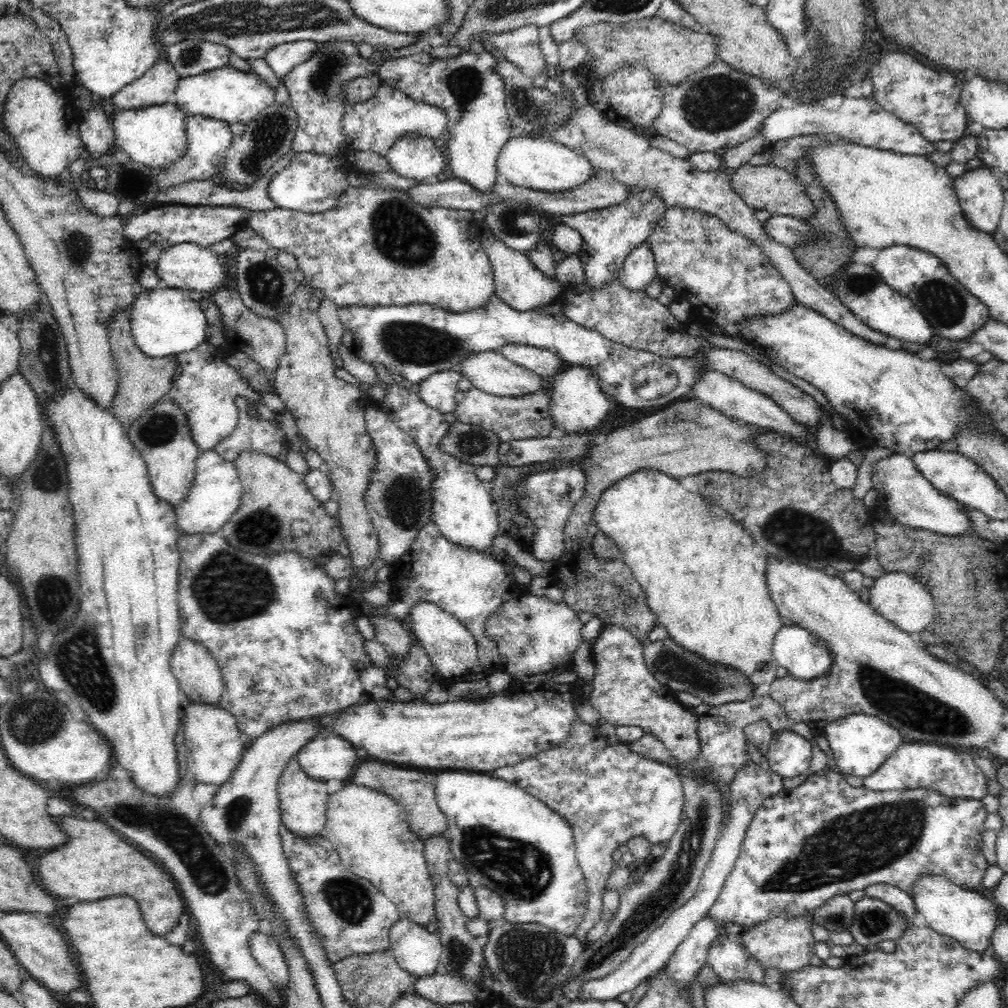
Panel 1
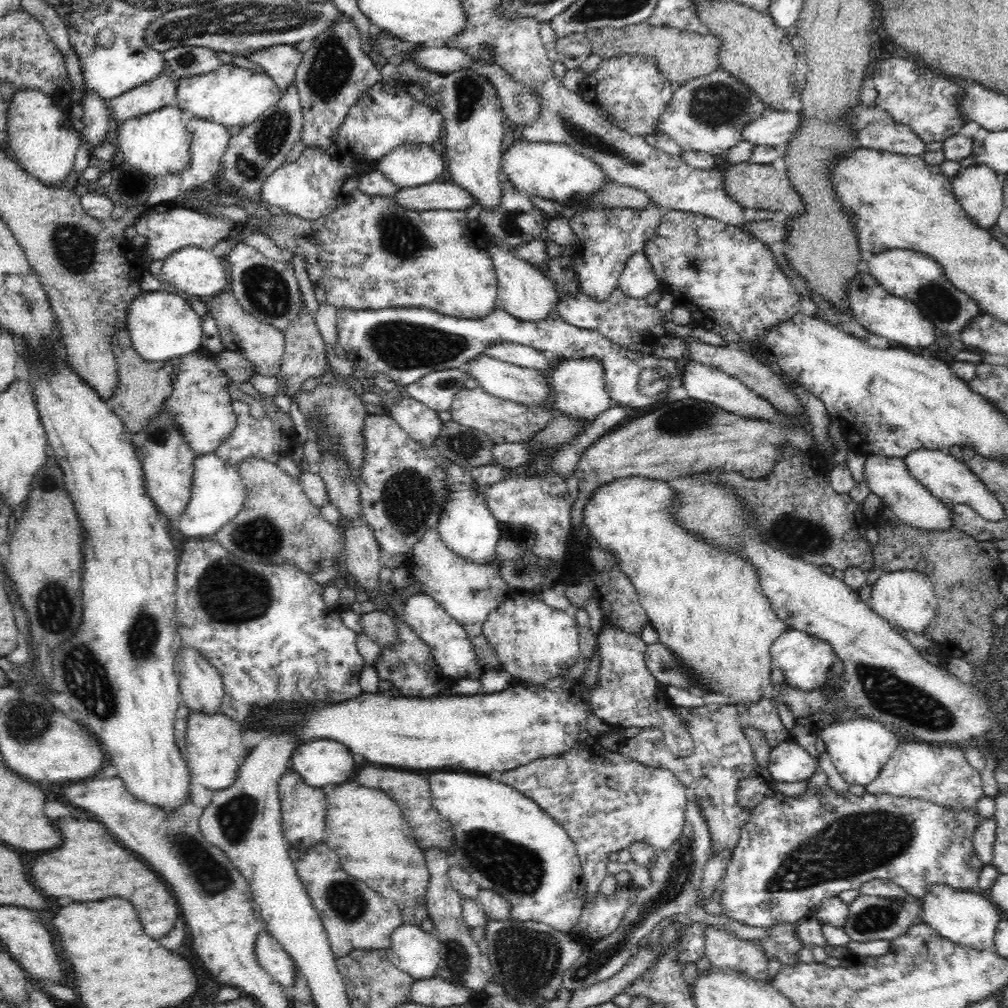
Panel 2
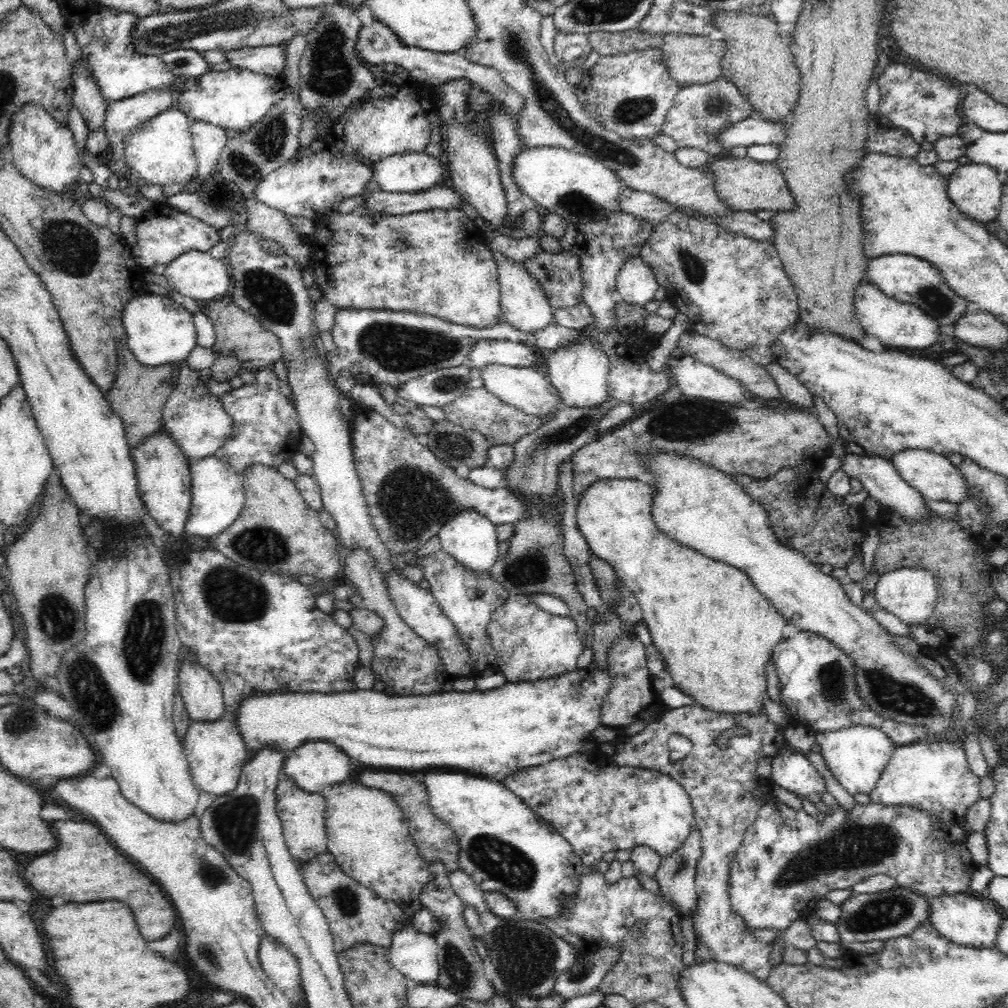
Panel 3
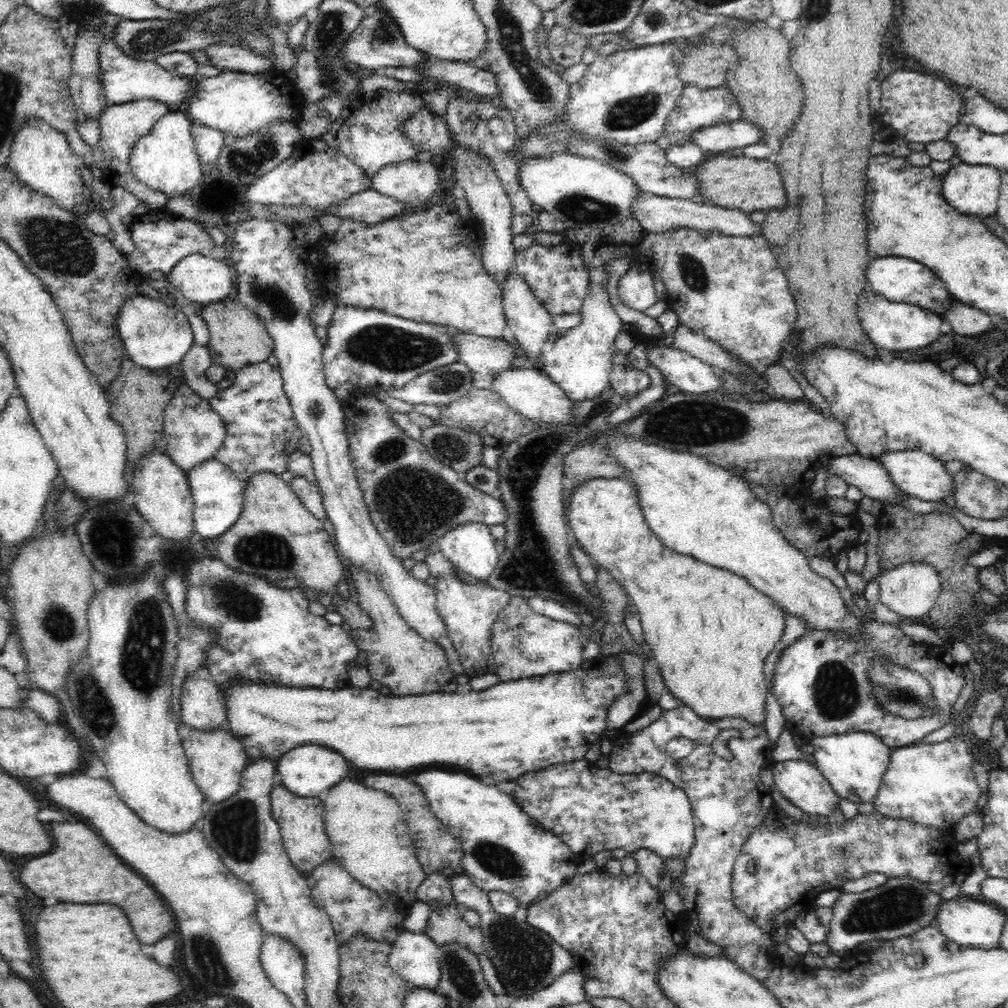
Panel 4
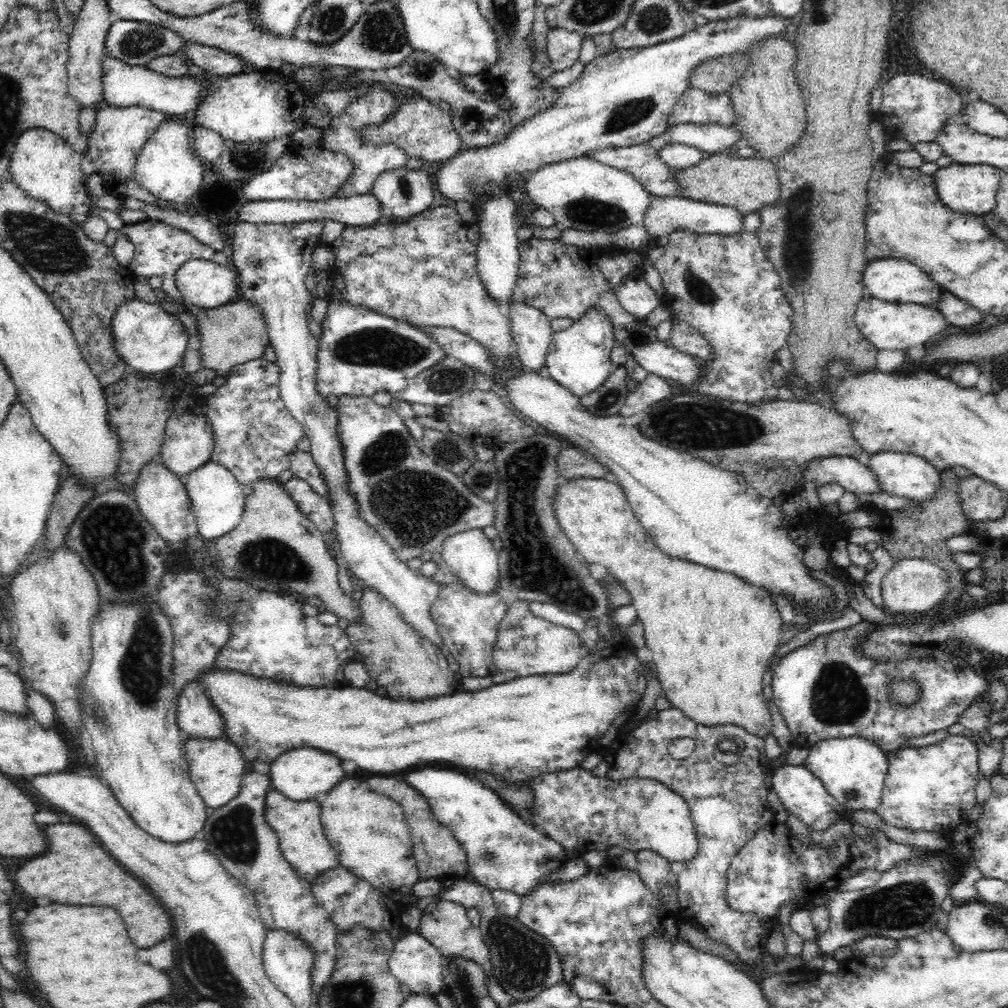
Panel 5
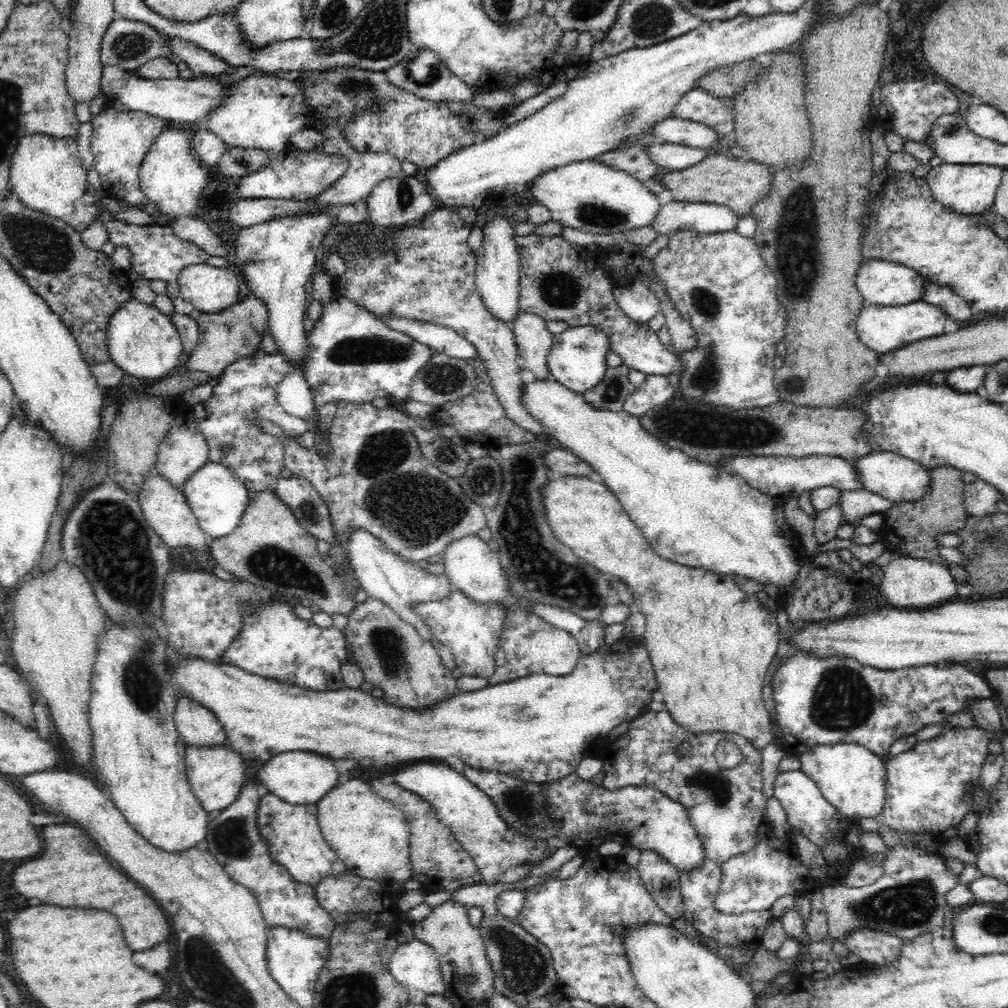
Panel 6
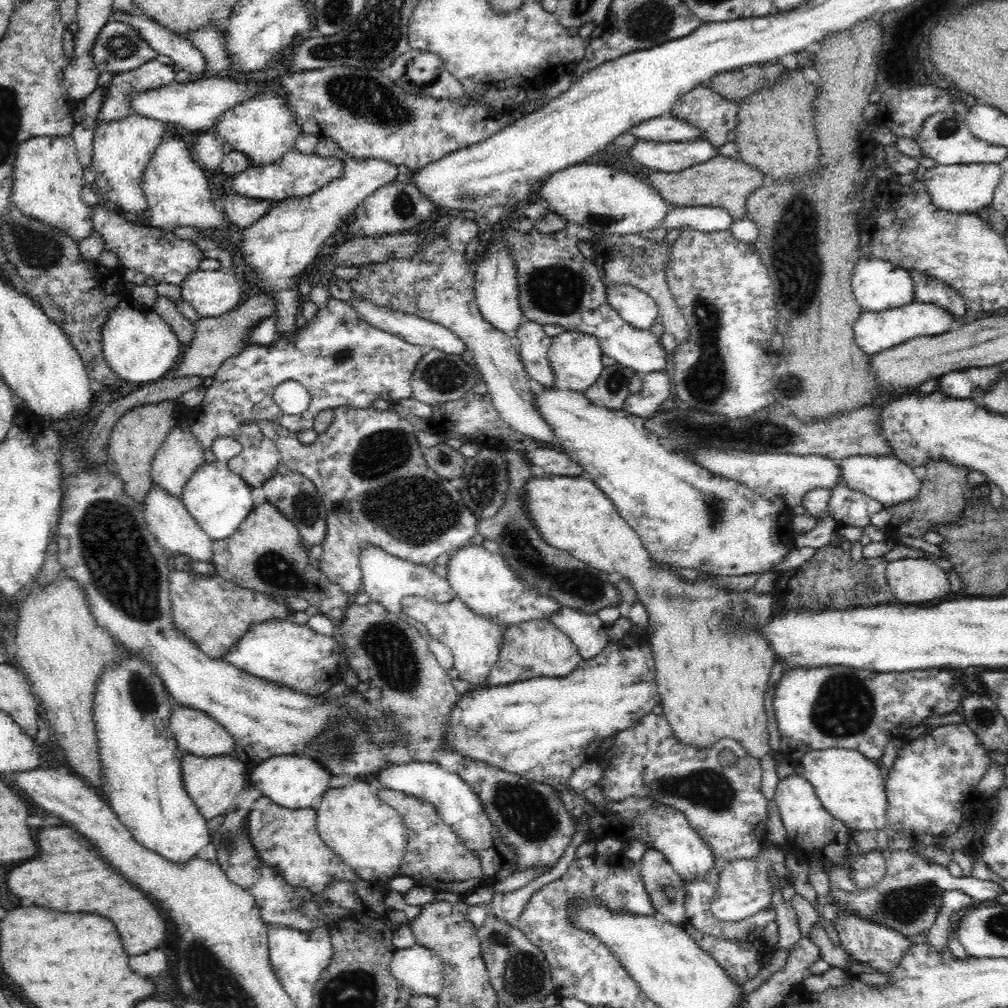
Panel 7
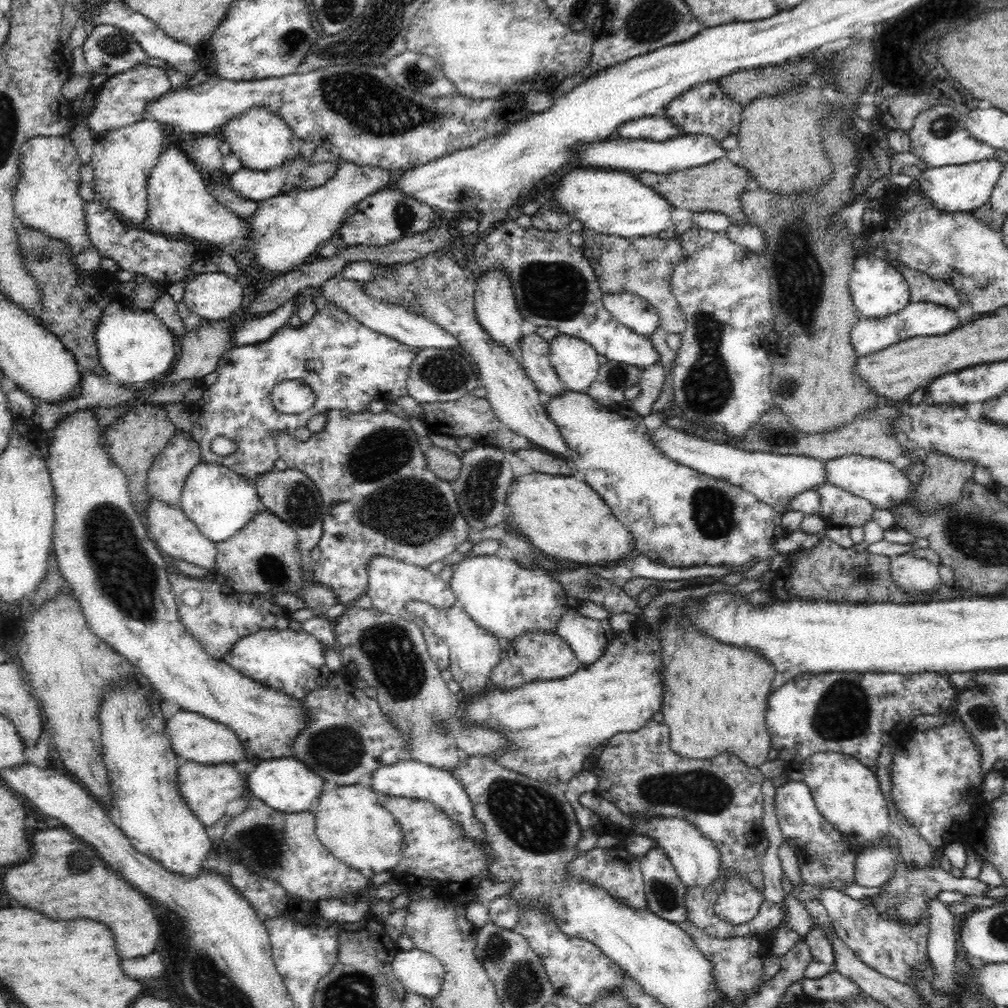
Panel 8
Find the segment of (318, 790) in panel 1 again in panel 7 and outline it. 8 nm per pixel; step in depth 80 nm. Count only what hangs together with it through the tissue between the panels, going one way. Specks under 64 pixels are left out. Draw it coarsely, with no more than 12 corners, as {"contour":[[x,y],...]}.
{"contour":[[262,795],[245,829],[286,884],[319,896],[361,878],[318,834],[316,807]]}

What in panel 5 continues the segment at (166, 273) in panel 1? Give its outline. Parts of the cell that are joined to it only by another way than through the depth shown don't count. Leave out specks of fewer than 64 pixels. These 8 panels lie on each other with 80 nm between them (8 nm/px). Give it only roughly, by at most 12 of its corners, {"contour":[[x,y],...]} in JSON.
{"contour":[[188,260],[174,284],[194,309],[241,296],[237,272],[210,260]]}

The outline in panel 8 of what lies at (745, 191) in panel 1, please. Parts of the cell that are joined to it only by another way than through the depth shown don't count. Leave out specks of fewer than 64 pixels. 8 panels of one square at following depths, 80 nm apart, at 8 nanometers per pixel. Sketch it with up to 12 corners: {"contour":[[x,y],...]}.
{"contour":[[731,160],[637,179],[672,206],[747,224],[752,175]]}

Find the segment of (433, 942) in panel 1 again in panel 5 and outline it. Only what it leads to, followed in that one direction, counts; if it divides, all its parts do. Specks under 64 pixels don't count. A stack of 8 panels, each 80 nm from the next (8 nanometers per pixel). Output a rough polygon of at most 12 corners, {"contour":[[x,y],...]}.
{"contour":[[417,932],[402,934],[391,973],[412,995],[445,988],[443,958]]}

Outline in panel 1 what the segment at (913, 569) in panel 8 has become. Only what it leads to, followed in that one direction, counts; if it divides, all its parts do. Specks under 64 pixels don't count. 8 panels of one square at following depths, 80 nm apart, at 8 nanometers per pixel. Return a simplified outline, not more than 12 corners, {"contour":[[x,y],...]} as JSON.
{"contour":[[887,572],[869,588],[869,605],[918,636],[936,607],[926,586]]}

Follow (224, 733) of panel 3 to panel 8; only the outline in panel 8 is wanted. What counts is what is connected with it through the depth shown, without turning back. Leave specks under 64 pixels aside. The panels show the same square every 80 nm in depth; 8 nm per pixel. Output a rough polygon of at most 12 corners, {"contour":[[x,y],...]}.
{"contour":[[180,761],[178,792],[206,828],[246,792],[235,764]]}

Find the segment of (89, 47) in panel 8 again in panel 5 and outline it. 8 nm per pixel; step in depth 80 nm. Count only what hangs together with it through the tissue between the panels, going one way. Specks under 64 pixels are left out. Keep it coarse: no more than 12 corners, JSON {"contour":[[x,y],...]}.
{"contour":[[117,20],[105,53],[146,65],[184,50],[184,37],[156,24]]}

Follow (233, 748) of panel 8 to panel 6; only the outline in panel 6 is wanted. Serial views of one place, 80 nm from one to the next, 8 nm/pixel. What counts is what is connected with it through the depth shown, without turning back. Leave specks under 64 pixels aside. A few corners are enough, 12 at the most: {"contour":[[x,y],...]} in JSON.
{"contour":[[178,696],[175,727],[188,746],[227,746],[211,710]]}

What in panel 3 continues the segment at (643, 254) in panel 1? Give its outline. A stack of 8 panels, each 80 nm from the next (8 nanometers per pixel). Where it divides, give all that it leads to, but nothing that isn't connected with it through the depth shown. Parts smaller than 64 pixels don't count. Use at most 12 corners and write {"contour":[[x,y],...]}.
{"contour":[[634,256],[616,277],[617,297],[644,307],[659,286],[654,271]]}

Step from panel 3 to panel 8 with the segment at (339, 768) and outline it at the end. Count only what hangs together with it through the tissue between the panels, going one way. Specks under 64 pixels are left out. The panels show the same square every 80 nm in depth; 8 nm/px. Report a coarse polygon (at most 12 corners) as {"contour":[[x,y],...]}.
{"contour":[[290,756],[257,762],[249,792],[278,812],[313,810],[324,778]]}

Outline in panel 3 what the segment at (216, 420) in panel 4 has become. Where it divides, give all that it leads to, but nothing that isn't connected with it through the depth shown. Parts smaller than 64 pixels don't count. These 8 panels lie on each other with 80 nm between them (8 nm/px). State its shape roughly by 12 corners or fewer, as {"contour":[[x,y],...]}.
{"contour":[[209,368],[179,374],[163,430],[187,460],[212,456],[232,434]]}

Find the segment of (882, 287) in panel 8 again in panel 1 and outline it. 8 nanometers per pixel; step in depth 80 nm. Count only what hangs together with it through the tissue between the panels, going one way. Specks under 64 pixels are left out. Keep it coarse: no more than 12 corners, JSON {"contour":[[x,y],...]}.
{"contour":[[879,250],[871,267],[934,334],[966,339],[986,306],[929,252]]}

